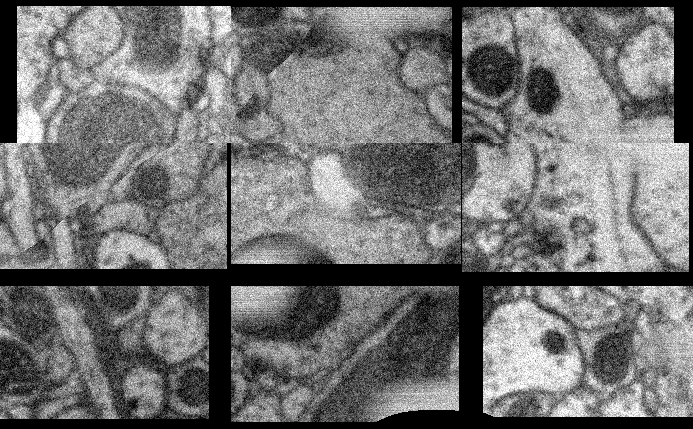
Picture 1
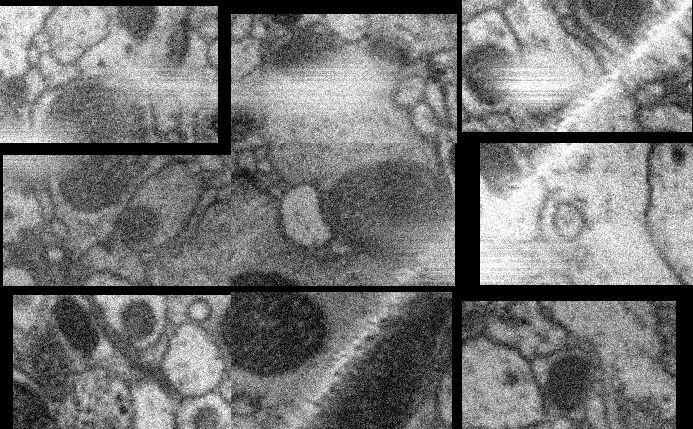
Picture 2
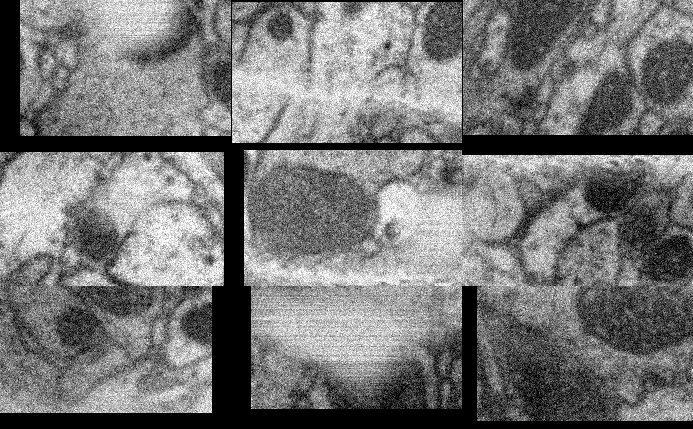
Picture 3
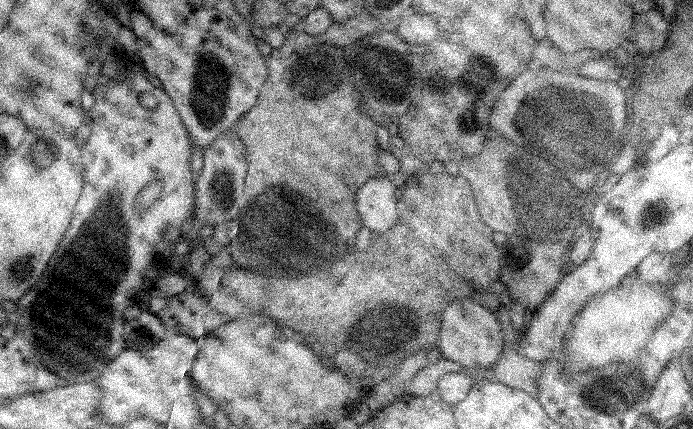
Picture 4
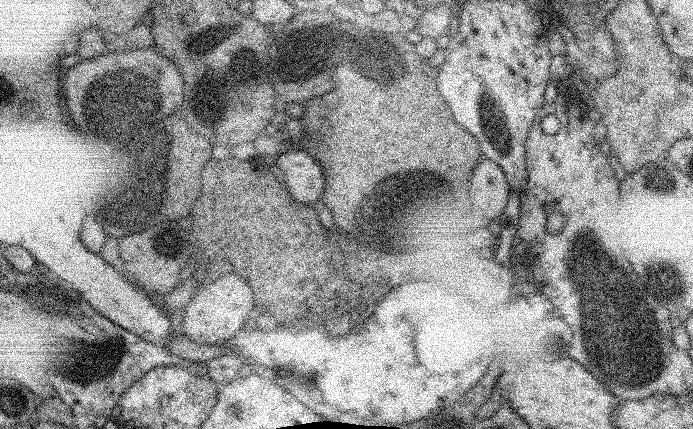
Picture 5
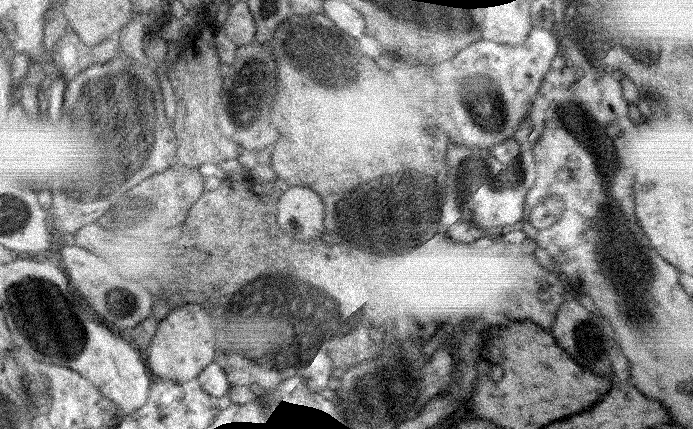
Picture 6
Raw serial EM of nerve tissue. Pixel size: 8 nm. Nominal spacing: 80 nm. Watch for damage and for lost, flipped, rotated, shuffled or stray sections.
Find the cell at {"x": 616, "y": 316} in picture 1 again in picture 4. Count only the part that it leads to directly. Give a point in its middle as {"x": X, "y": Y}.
{"x": 185, "y": 315}

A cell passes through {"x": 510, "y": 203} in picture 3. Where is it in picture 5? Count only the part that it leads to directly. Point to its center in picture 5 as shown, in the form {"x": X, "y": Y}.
{"x": 216, "y": 317}

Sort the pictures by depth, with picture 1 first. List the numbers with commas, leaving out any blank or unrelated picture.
1, 2, 3, 6, 4, 5

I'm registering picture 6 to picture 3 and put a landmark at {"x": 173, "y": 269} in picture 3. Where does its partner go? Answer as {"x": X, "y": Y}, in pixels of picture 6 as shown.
{"x": 519, "y": 400}

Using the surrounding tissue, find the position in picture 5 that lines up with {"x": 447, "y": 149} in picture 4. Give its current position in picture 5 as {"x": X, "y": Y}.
{"x": 220, "y": 131}

